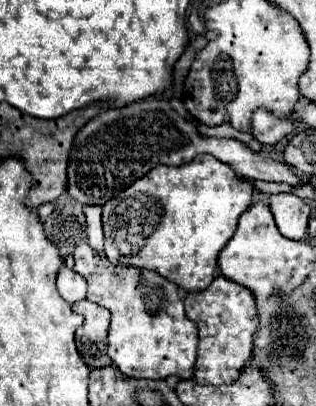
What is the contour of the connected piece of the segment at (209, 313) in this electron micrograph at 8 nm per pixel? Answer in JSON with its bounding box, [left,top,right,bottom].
[183,275,259,385]

